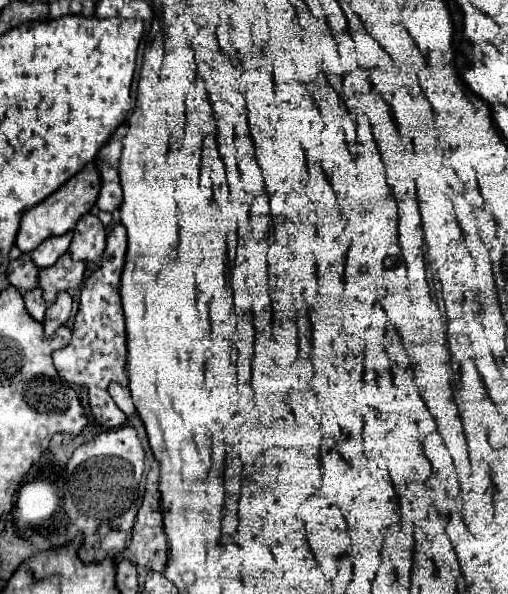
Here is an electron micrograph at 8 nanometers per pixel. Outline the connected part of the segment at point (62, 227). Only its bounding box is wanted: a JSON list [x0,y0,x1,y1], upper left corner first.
[16,163,100,253]

